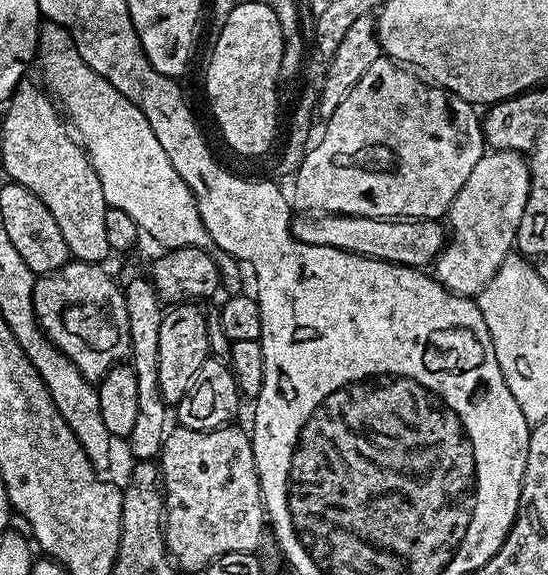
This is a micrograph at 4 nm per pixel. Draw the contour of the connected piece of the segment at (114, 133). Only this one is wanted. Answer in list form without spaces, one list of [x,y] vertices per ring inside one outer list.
[[[40,25],[37,66],[38,62],[43,69],[42,85],[54,95],[77,131],[101,180],[108,207],[129,212],[140,231],[160,242],[163,248],[210,247],[211,237],[201,220],[201,212],[197,212],[193,192],[189,184],[177,176],[177,168],[173,168],[157,136],[153,136],[153,128],[149,128],[149,120],[145,120],[141,108],[121,96],[109,80],[101,78],[81,60],[75,41],[61,26]]]

